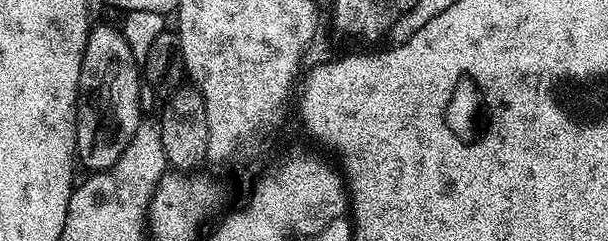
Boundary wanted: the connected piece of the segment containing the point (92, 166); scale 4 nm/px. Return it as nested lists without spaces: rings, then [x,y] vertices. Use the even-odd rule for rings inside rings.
[[[101,23],[90,26],[87,45],[83,53],[83,65],[79,73],[79,89],[77,90],[77,153],[76,158],[86,167],[86,172],[106,171],[127,149],[131,137],[135,137],[135,129],[139,129],[143,118],[141,112],[141,87],[143,91],[143,75],[139,70],[138,56],[127,45],[125,36],[116,26]]]

